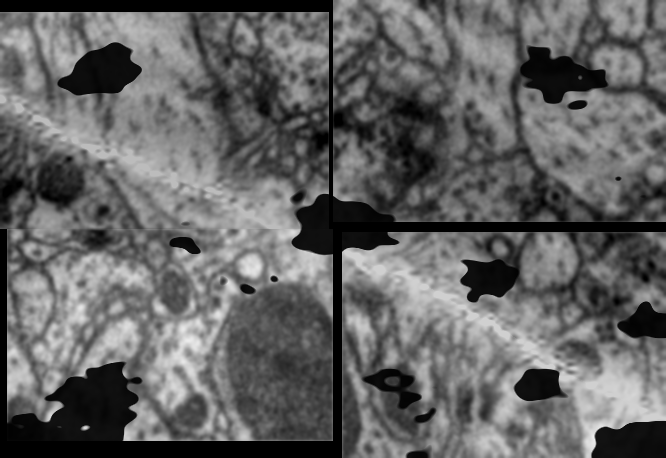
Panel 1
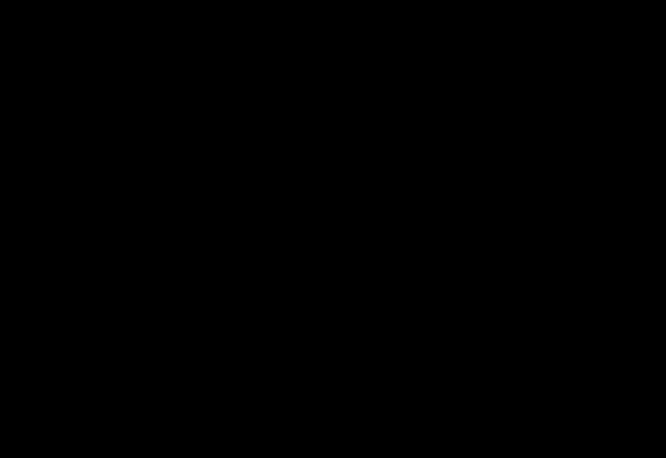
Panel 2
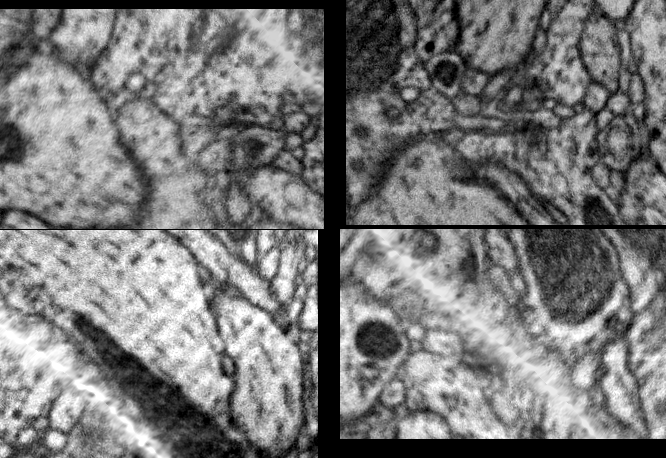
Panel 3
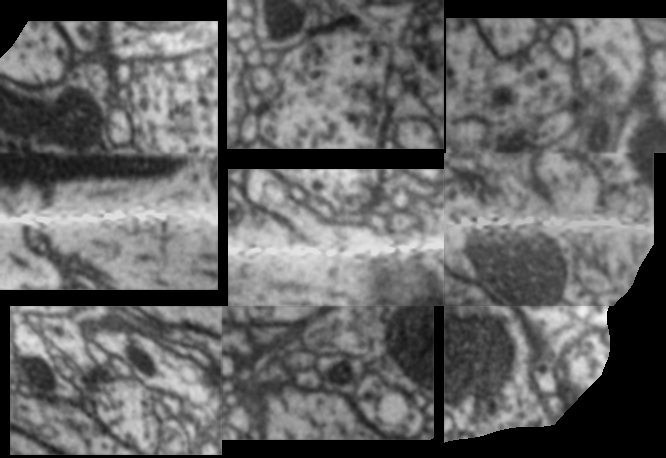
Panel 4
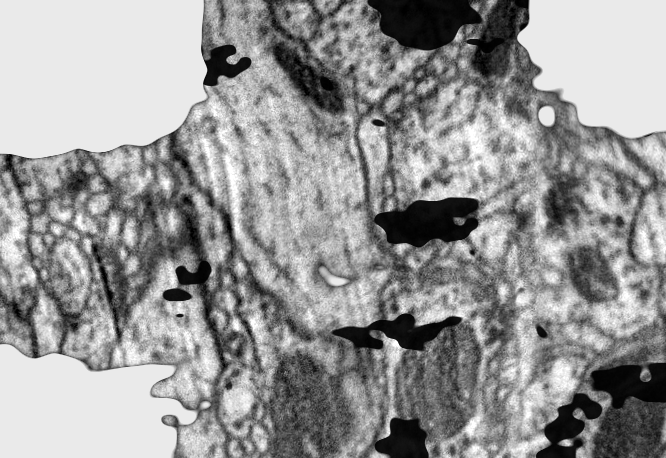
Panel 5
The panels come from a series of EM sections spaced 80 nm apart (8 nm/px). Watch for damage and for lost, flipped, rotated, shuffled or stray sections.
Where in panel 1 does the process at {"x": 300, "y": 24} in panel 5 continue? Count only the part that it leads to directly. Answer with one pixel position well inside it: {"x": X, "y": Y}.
{"x": 242, "y": 36}

